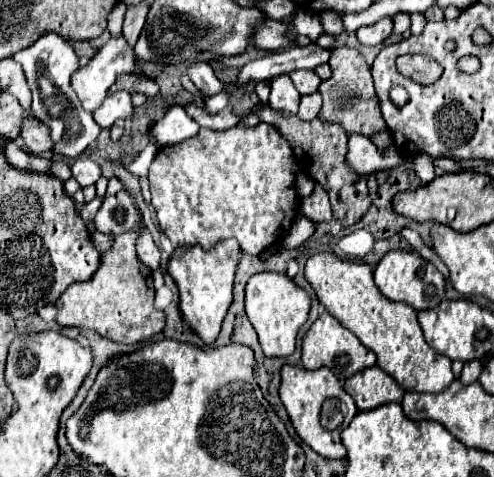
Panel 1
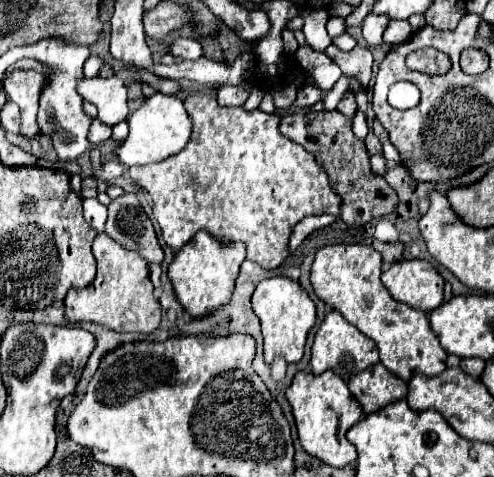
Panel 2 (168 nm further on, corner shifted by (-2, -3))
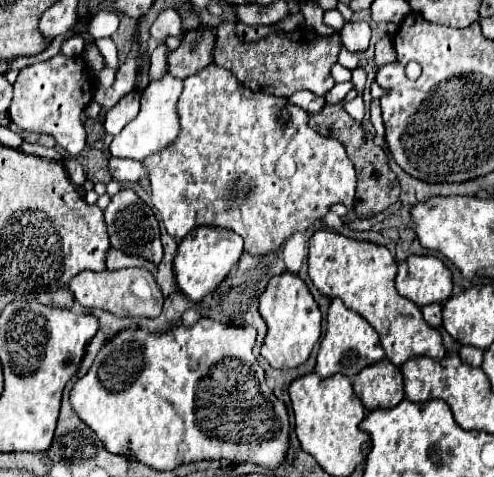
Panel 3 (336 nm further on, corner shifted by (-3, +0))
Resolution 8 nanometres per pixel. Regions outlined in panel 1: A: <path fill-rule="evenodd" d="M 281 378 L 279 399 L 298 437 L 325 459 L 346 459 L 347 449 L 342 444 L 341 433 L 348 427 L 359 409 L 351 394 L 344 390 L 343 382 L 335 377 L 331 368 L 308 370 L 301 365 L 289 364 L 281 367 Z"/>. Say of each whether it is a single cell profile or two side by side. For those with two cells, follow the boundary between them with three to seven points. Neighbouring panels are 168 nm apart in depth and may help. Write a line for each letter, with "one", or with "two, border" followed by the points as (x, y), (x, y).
A: one

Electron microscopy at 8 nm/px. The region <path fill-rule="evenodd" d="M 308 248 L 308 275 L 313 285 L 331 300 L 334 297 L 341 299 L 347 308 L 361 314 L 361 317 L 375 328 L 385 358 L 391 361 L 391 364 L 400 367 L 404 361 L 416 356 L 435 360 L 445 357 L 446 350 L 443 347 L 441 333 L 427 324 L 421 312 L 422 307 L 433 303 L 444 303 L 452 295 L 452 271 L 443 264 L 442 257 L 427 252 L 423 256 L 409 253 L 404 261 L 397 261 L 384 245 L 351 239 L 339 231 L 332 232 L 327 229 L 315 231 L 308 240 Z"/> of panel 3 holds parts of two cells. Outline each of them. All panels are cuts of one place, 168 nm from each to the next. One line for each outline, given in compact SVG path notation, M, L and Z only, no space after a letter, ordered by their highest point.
M317 230L308 240L308 275L322 295L337 297L345 306L361 314L375 328L385 358L400 367L411 357L442 359L446 355L441 333L425 321L421 308L397 291L398 261L381 244L351 239L339 231Z
M409 253L404 261L398 261L396 276L397 291L407 300L413 301L419 308L444 303L452 295L453 280L451 270L443 264L442 257L435 253L425 253L423 256Z

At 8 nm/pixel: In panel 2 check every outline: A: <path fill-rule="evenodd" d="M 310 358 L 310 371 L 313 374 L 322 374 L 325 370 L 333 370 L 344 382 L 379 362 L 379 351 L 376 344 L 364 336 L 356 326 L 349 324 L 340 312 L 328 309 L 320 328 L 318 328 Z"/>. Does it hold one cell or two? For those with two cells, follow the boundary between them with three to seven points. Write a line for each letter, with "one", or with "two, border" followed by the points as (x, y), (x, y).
A: one

